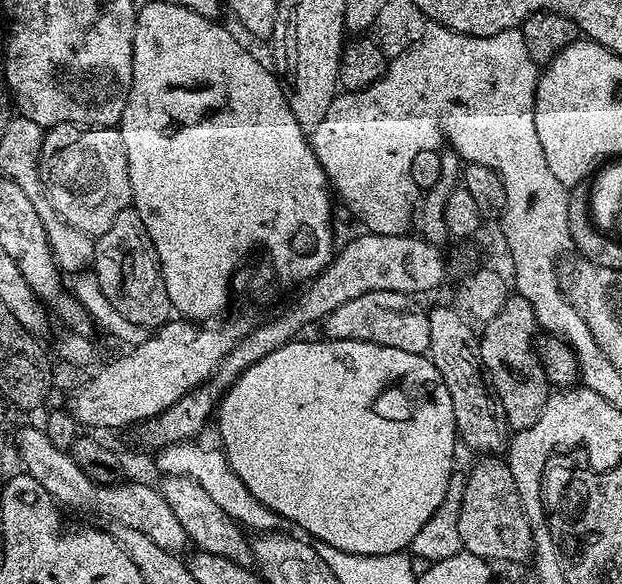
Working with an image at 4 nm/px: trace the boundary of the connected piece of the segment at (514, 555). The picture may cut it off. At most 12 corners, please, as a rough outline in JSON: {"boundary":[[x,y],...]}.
{"boundary":[[507,461],[467,471],[458,536],[496,562],[533,557],[530,520]]}

